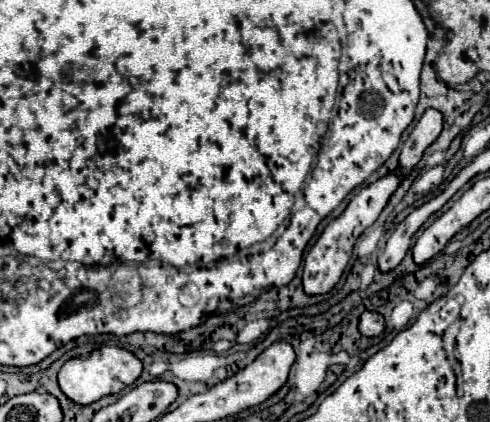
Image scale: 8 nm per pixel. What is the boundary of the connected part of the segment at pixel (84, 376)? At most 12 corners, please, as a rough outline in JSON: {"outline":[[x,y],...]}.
{"outline":[[118,346],[68,360],[58,386],[88,406],[118,394],[142,362]]}

